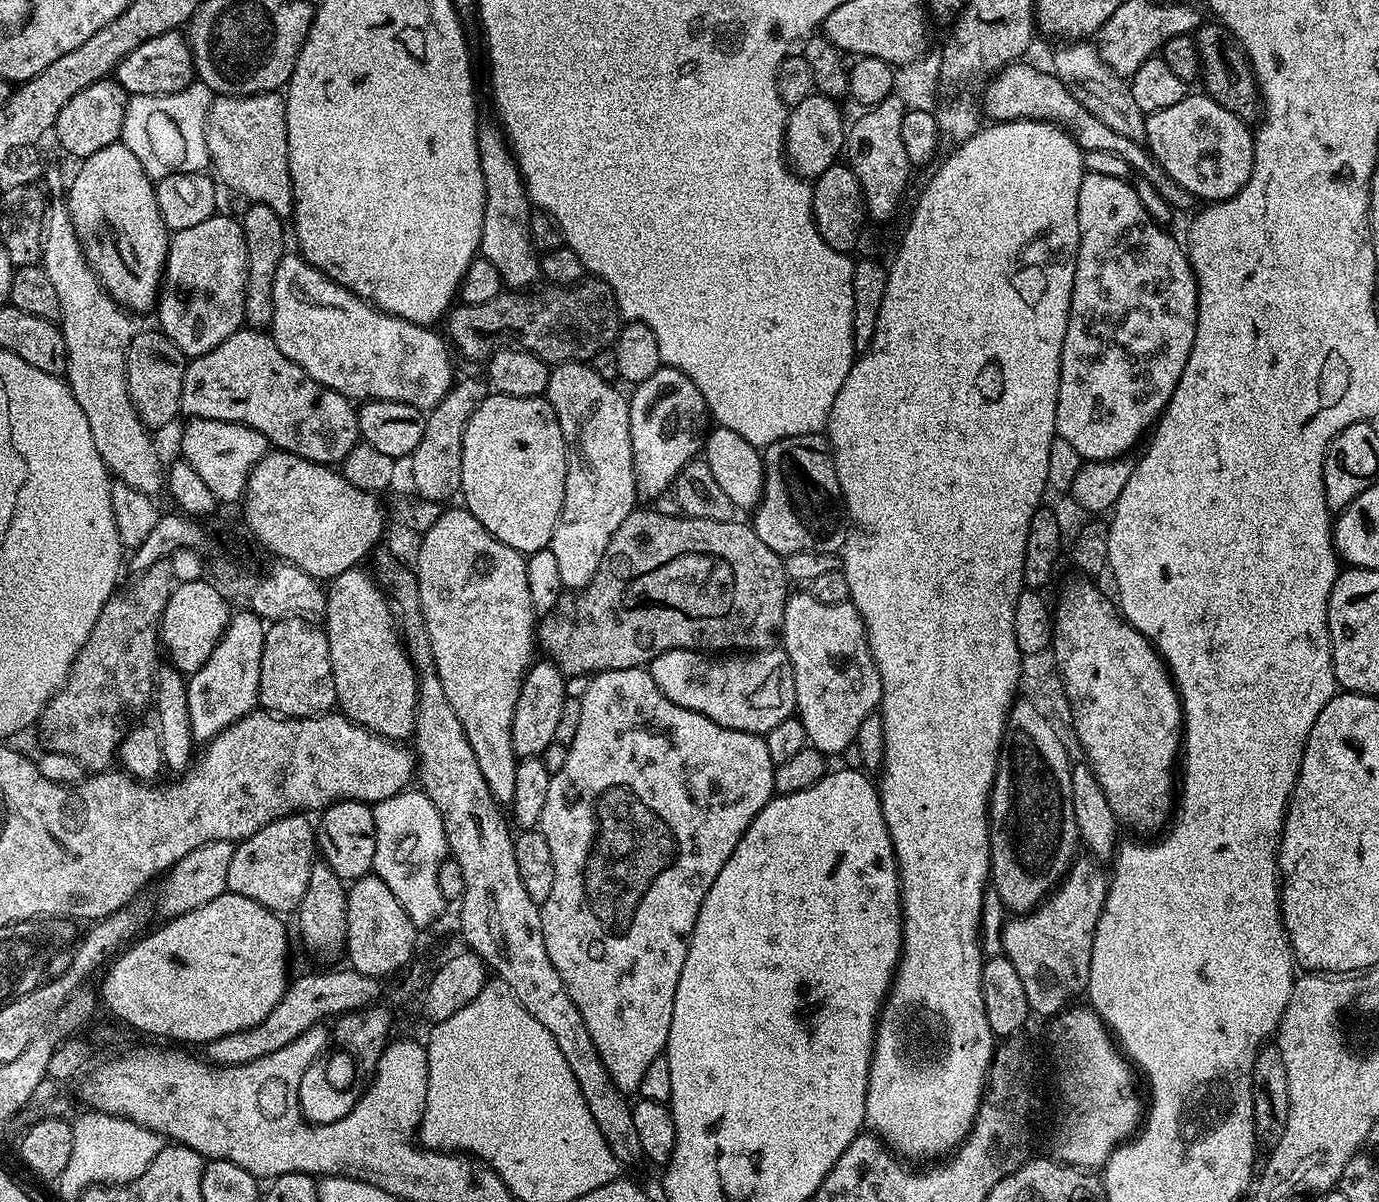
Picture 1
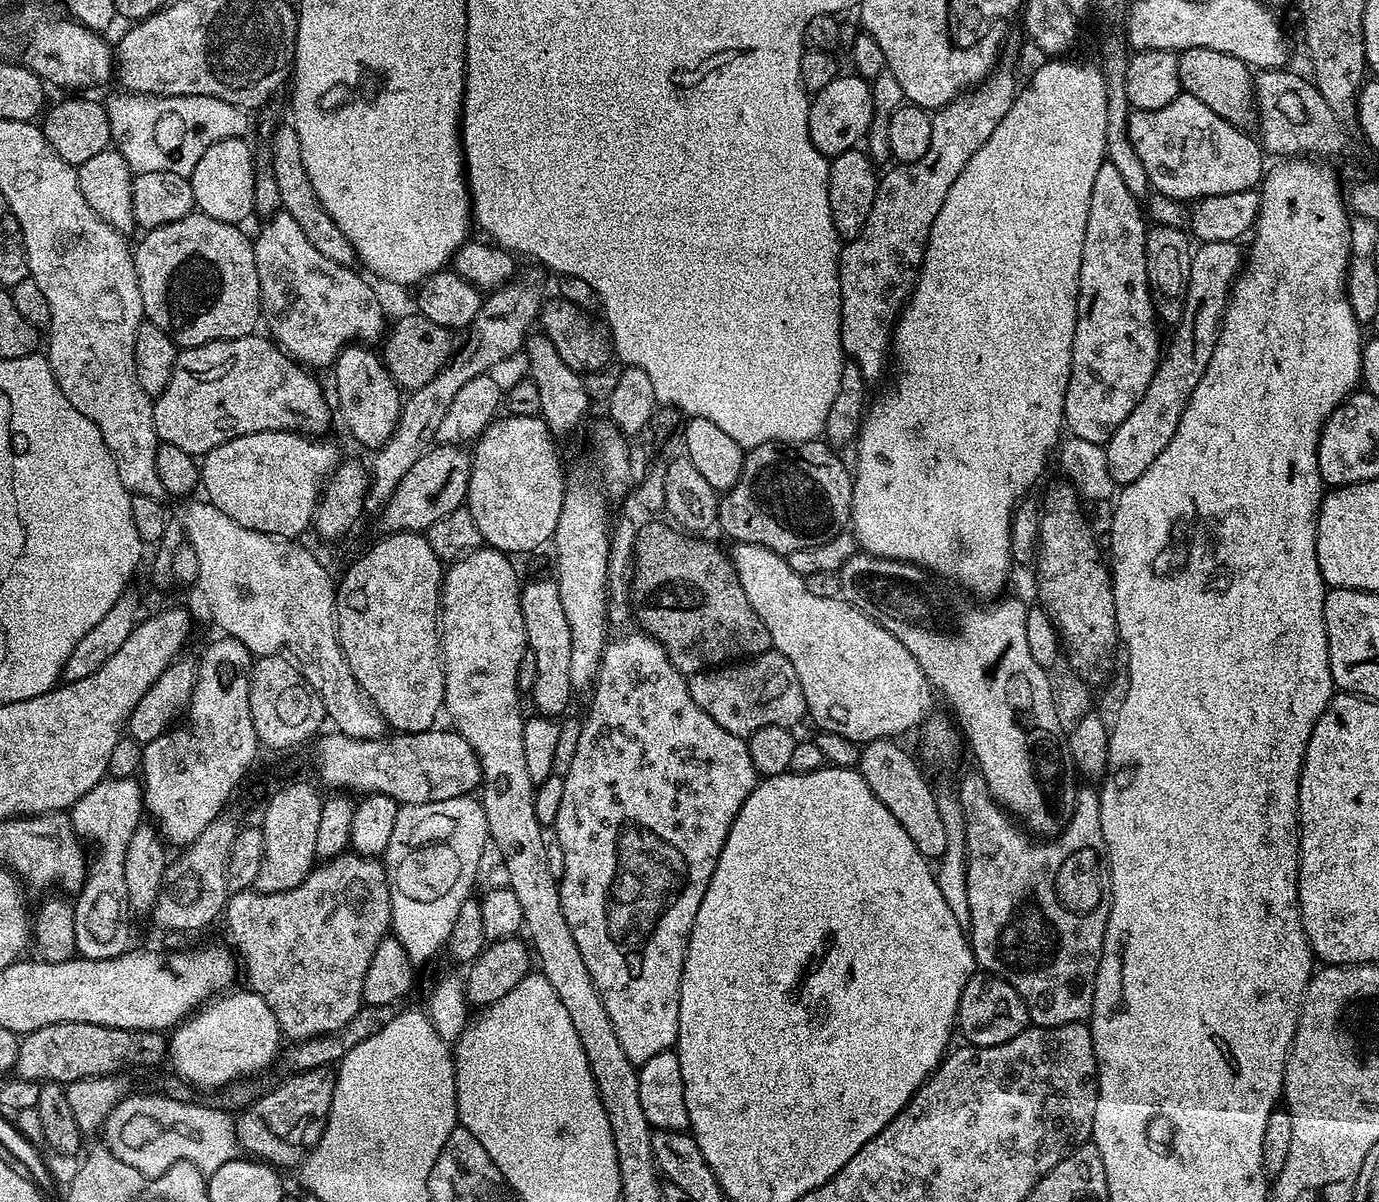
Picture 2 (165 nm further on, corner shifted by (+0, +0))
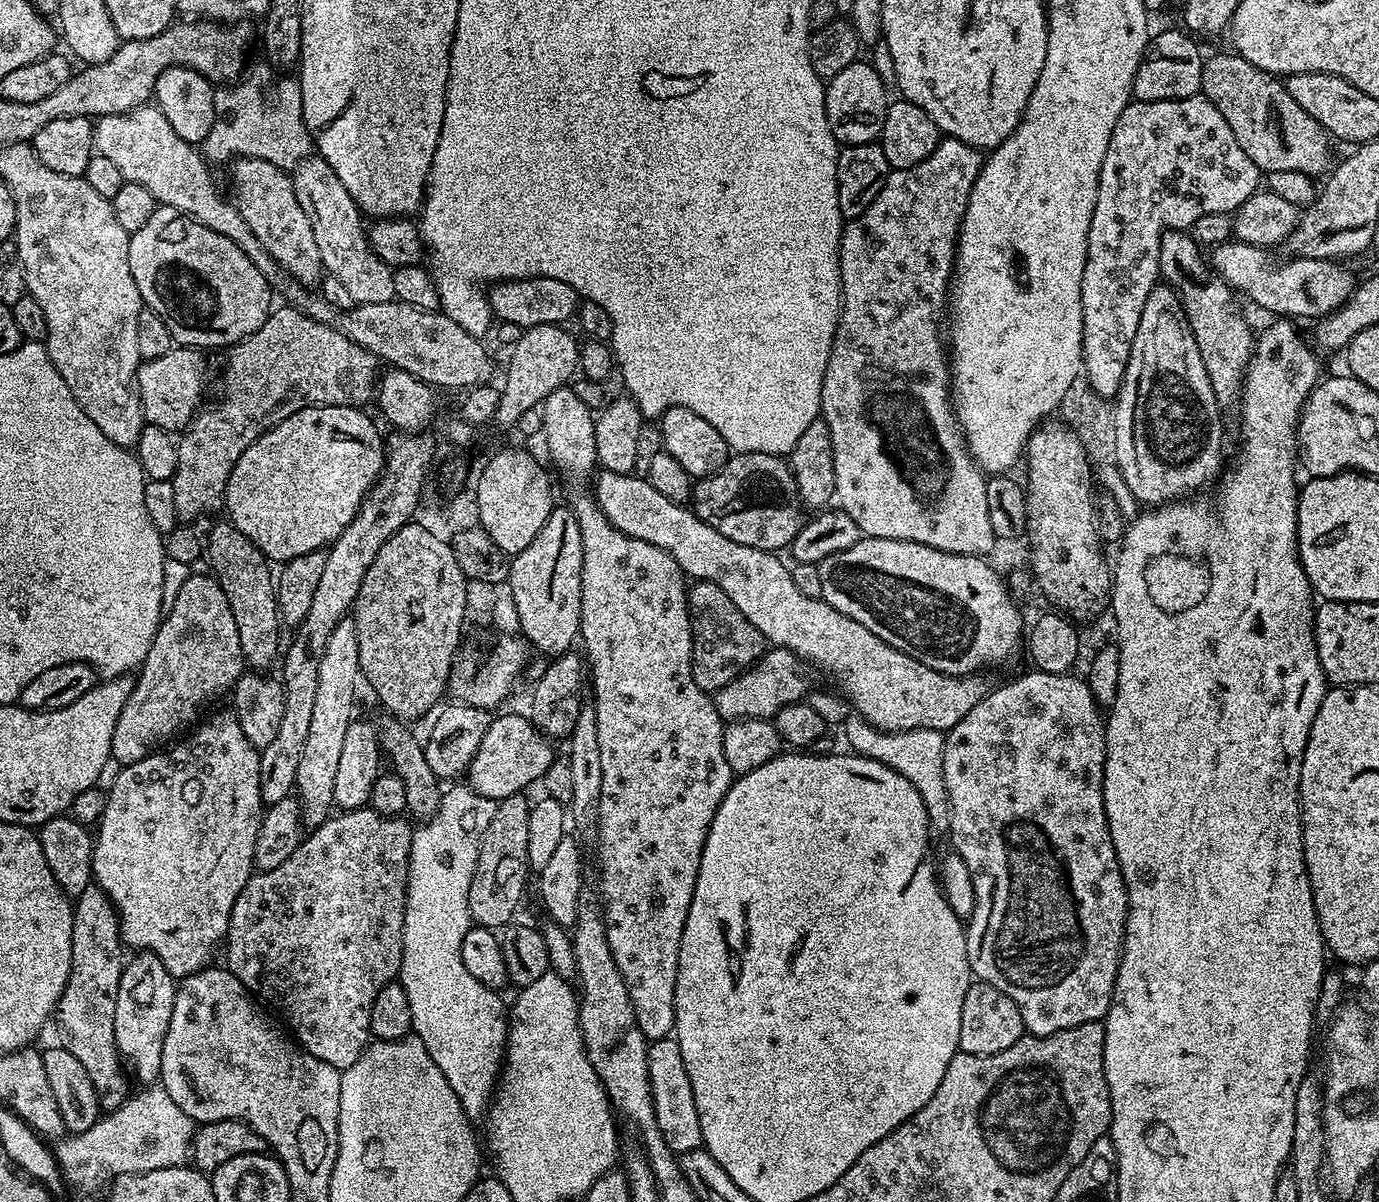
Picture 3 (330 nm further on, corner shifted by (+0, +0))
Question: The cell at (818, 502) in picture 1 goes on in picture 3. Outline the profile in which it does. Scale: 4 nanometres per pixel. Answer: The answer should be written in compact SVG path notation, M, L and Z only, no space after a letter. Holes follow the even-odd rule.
M741 452L729 455L728 461L713 476L699 477L692 486L690 507L698 518L702 518L702 522L706 522L706 526L714 526L714 530L718 530L718 534L726 534L726 538L730 538L730 542L742 542L742 546L754 546L758 550L773 554L779 553L781 551L779 548L787 549L805 522L805 517L803 515L800 516L802 505L800 503L800 495L796 493L796 479L792 473L791 463L785 457L762 454L761 452Z

